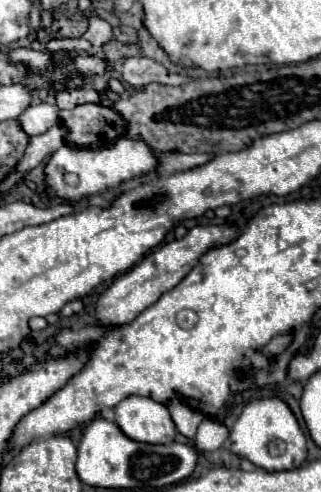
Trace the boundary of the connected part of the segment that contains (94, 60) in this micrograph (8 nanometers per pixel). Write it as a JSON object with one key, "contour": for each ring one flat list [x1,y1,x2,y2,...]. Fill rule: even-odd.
{"contour":[[72,55,72,63,74,67,80,71,80,73,102,73,104,69,110,69,110,67,102,67,102,61,98,57,82,57,82,55]]}

